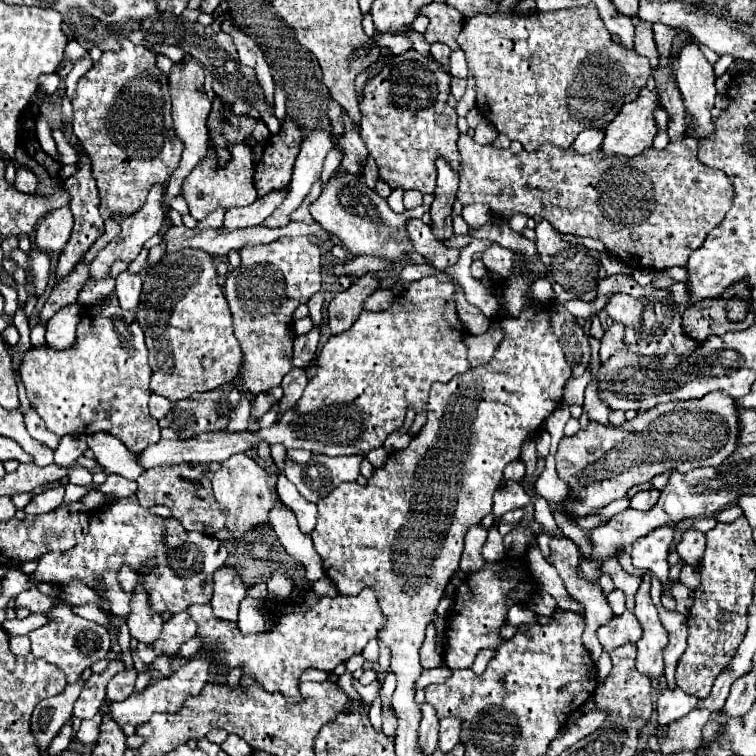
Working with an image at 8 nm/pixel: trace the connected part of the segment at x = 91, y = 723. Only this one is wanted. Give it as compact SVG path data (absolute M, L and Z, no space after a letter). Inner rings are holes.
M98 712L94 718L90 718L90 720L82 720L82 726L80 726L80 730L78 730L78 742L82 742L82 744L94 744L96 742L96 738L98 738L98 734L100 734L100 722L102 722L102 712Z

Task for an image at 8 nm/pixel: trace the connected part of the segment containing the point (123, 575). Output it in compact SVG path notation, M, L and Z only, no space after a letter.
M122 566L120 572L118 572L118 584L120 584L120 588L124 592L132 592L134 586L136 586L136 582L138 582L136 570L132 570L130 566Z

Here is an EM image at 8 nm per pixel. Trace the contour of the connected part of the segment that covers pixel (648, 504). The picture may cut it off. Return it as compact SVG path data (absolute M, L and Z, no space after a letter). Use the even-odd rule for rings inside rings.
M650 488L650 490L638 492L638 494L632 496L632 500L630 500L630 508L636 508L636 510L650 510L650 508L656 504L658 494L660 494L658 488Z

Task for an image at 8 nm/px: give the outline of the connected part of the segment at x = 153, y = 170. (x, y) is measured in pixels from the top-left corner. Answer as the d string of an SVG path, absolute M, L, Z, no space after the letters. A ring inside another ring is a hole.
M126 38L120 40L120 44L120 52L102 52L102 58L78 80L76 92L72 96L72 130L92 160L92 174L100 192L100 214L104 220L110 220L116 214L126 218L140 210L148 190L158 182L166 184L170 180L172 172L178 168L184 148L172 130L168 78L156 66L154 54L148 48L136 46Z

